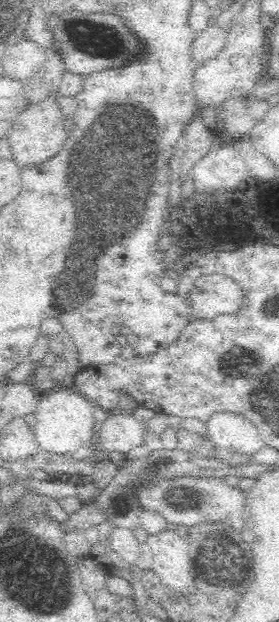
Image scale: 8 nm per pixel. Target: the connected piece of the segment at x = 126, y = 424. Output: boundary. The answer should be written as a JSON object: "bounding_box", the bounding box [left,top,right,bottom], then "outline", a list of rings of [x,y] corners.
{"bounding_box":[102,417,146,453],"outline":[[[122,417],[114,419],[102,433],[102,445],[106,451],[120,451],[128,453],[136,445],[142,445],[146,437],[146,427],[142,421],[136,421],[134,417]]]}

